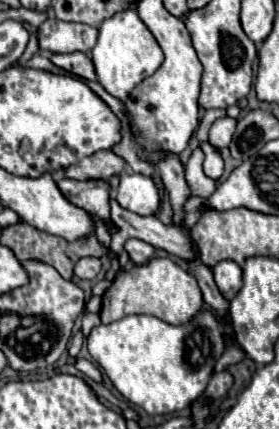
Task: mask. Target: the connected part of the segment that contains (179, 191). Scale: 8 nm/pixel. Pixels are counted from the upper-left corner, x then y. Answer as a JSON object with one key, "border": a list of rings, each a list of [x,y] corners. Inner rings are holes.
{"border":[[[165,155],[163,159],[157,161],[157,169],[159,169],[161,179],[165,183],[165,189],[169,191],[169,197],[171,197],[171,205],[175,211],[173,221],[183,221],[183,201],[187,197],[191,197],[191,193],[189,193],[183,165],[181,165],[179,157],[177,155]]]}

